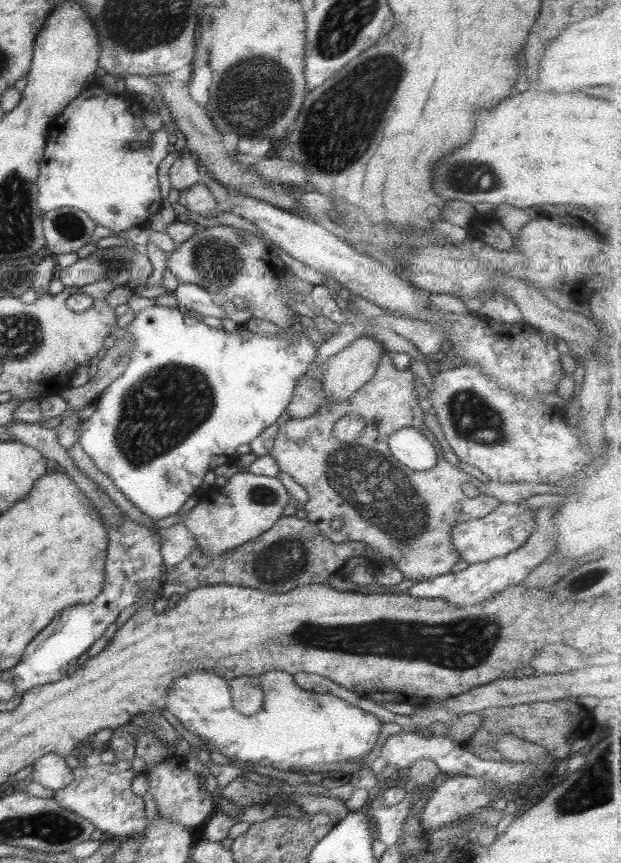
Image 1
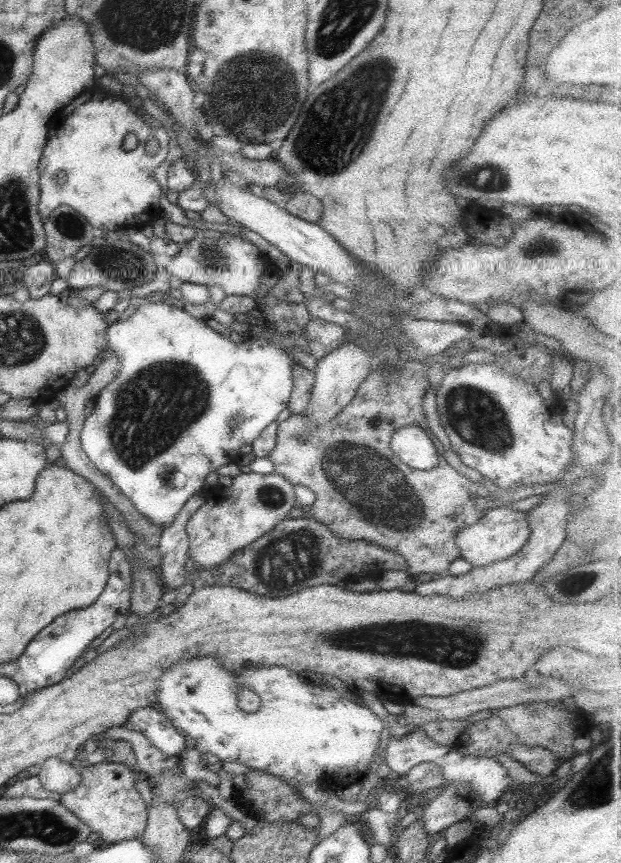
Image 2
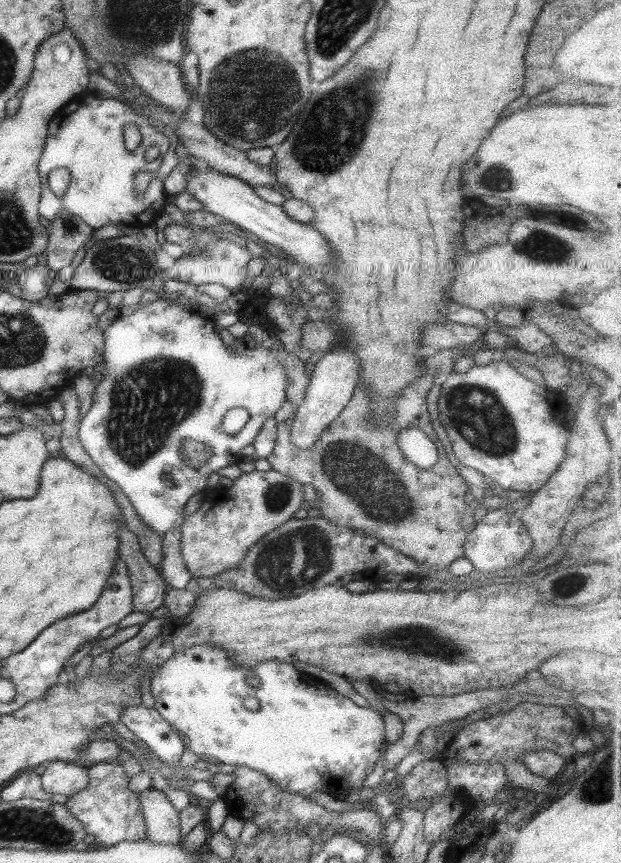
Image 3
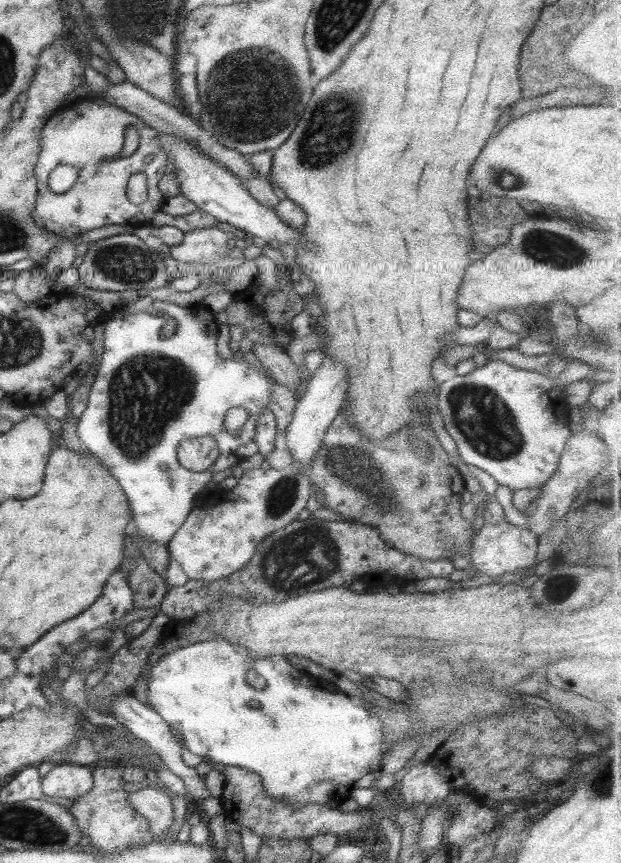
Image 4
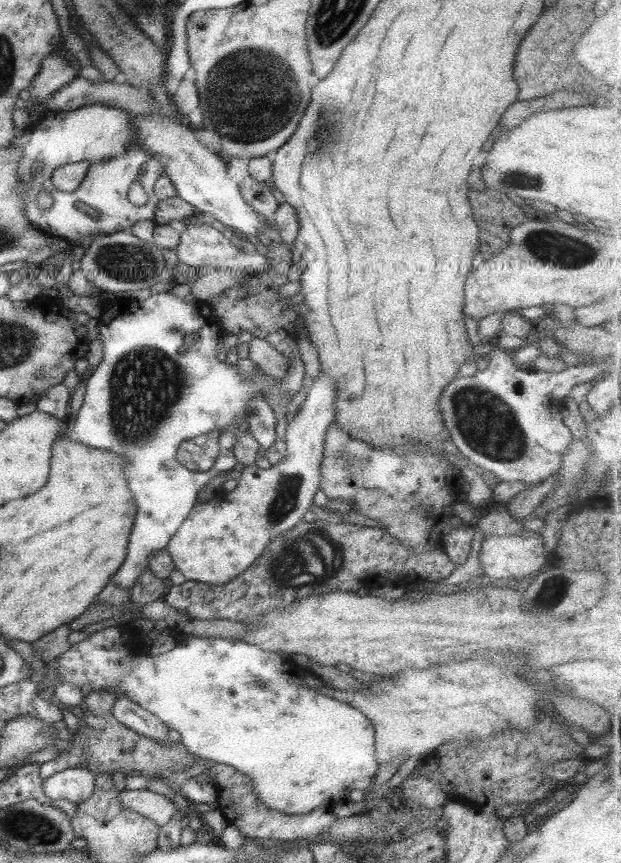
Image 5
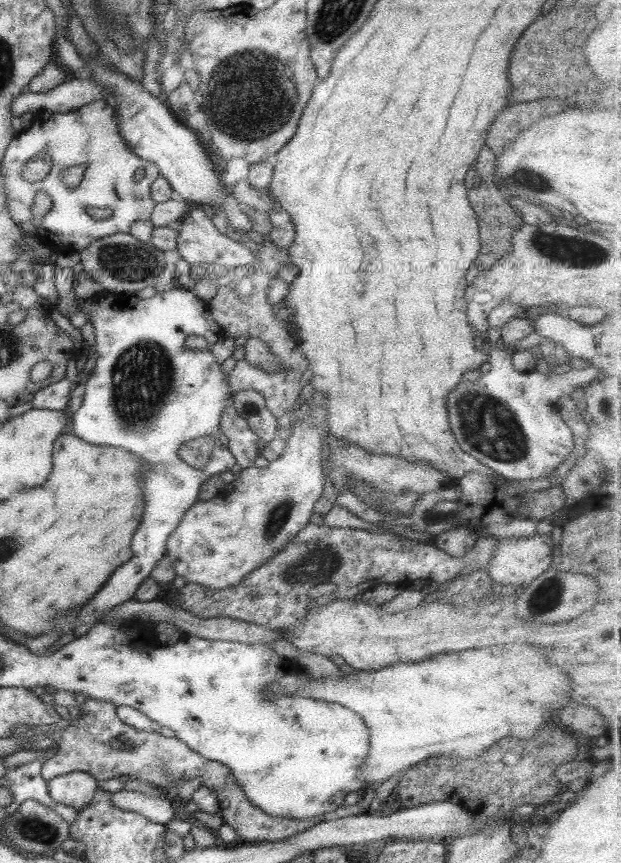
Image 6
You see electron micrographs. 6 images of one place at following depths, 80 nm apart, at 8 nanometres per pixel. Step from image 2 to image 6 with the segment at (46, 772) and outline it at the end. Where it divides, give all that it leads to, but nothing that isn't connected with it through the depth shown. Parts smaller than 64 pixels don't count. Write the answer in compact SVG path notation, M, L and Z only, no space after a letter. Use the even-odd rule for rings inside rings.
M69 772L47 781L50 799L57 804L81 810L94 795L97 781L85 772Z

